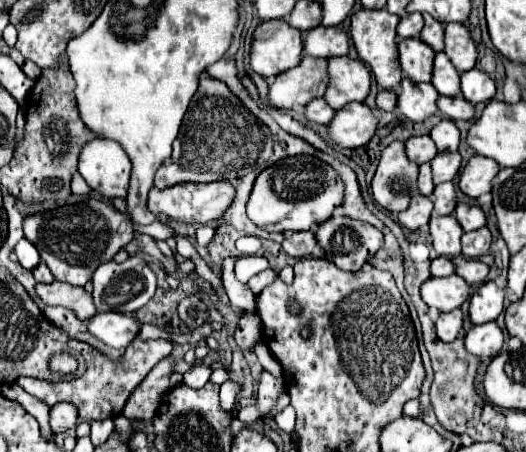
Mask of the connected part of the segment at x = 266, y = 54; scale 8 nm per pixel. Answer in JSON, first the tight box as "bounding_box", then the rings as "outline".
{"bounding_box":[250,21,302,77],"outline":[[[264,21],[254,31],[250,67],[262,77],[274,77],[300,63],[302,33],[286,21]]]}

